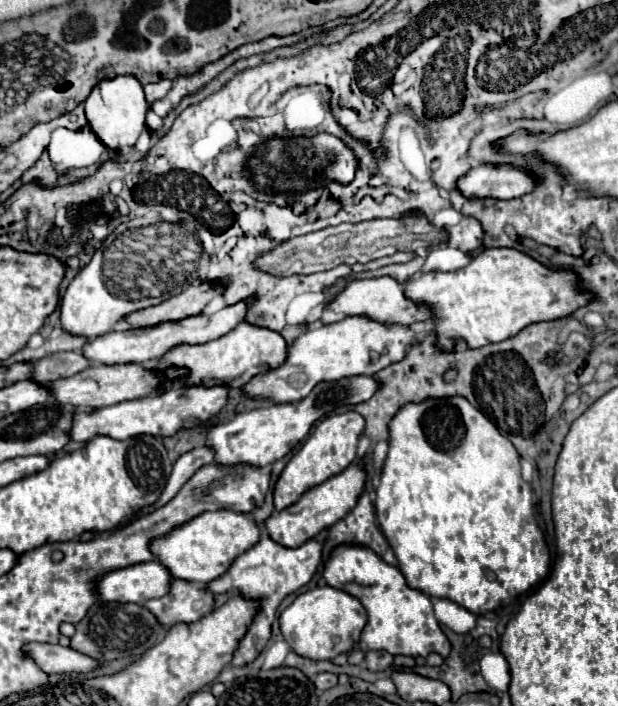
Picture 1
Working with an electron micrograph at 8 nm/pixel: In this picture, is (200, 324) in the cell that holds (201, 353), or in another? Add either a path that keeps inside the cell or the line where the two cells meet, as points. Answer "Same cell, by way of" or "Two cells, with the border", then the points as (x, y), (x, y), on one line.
Two cells, with the border (163, 360), (170, 350), (178, 346), (205, 344), (206, 342), (217, 340), (230, 332), (230, 330), (236, 328), (240, 322)

